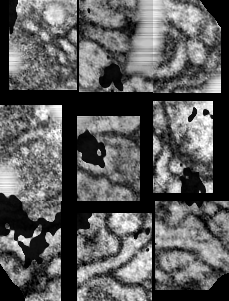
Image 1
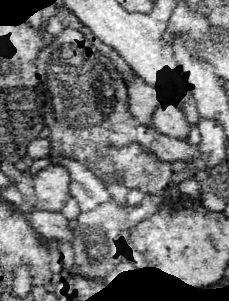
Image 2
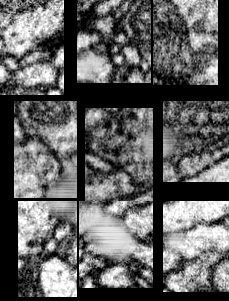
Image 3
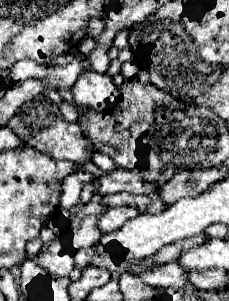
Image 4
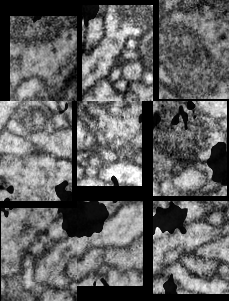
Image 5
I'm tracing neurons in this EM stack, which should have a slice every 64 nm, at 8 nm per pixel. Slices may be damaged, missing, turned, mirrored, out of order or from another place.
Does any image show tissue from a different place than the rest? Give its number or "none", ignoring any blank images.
none

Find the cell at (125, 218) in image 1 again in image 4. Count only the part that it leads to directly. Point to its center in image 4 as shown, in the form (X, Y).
(112, 220)

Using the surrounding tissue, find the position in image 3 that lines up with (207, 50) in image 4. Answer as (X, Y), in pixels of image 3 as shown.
(196, 34)

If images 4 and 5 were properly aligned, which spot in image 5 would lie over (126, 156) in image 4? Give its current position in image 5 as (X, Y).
(115, 141)

